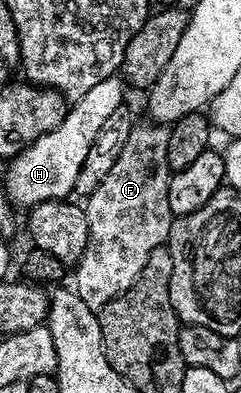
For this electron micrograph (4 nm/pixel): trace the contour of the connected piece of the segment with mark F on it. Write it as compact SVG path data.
M155 121L147 122L137 122L133 126L122 153L118 153L118 161L114 161L114 169L110 169L110 173L106 173L106 177L91 188L92 196L89 197L88 203L86 202L88 240L79 263L74 267L74 290L76 295L82 297L82 301L86 301L86 305L93 309L102 308L114 301L114 297L126 293L126 289L130 289L130 285L134 285L134 281L142 273L150 253L154 253L154 249L165 246L168 242L174 218L170 209L170 172L166 161L169 128Z

